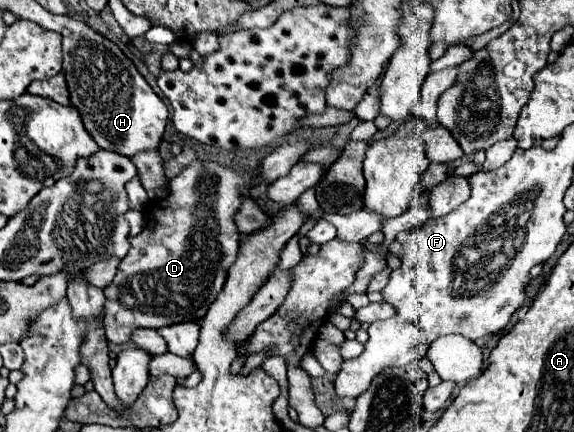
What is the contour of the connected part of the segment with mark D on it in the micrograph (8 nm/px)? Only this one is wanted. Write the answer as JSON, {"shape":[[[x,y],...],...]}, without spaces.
{"shape":[[[192,161],[178,177],[170,181],[170,195],[160,203],[148,207],[148,225],[146,229],[130,237],[130,251],[120,261],[118,271],[112,283],[104,289],[106,295],[106,339],[110,343],[126,343],[136,327],[160,329],[174,323],[198,321],[206,315],[206,309],[212,305],[216,295],[226,283],[228,267],[236,261],[240,247],[240,233],[234,225],[234,215],[242,203],[240,187],[244,181],[250,185],[254,173],[244,175],[234,169],[222,167],[214,161]]]}

